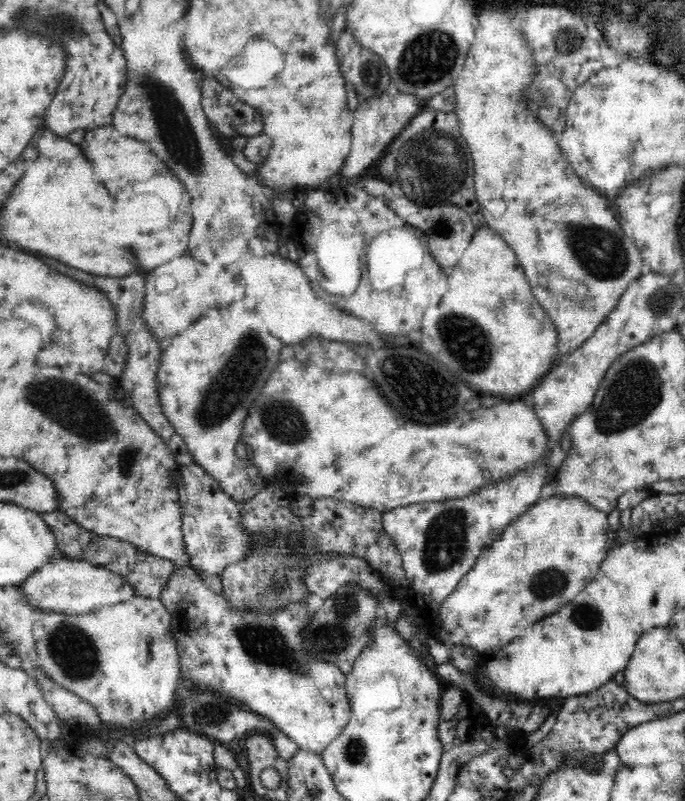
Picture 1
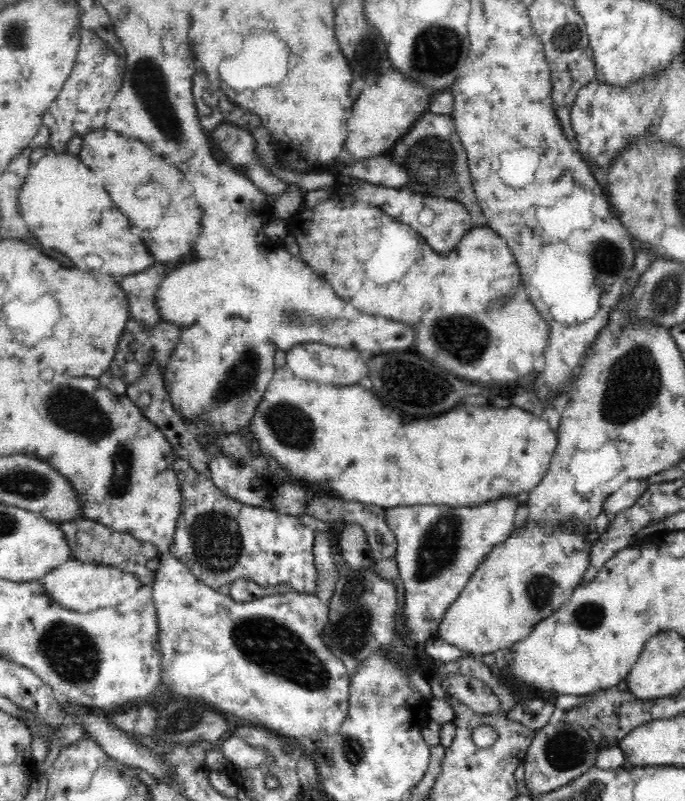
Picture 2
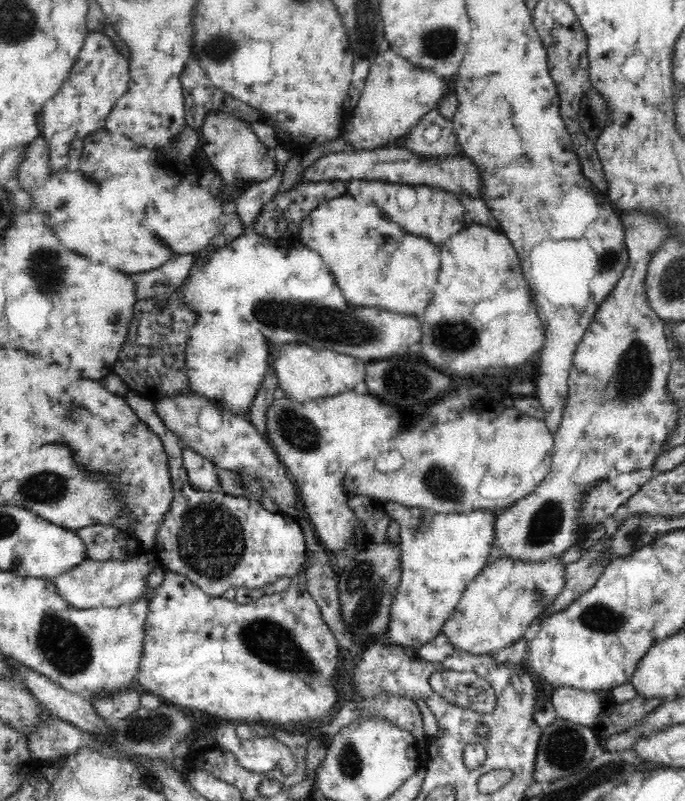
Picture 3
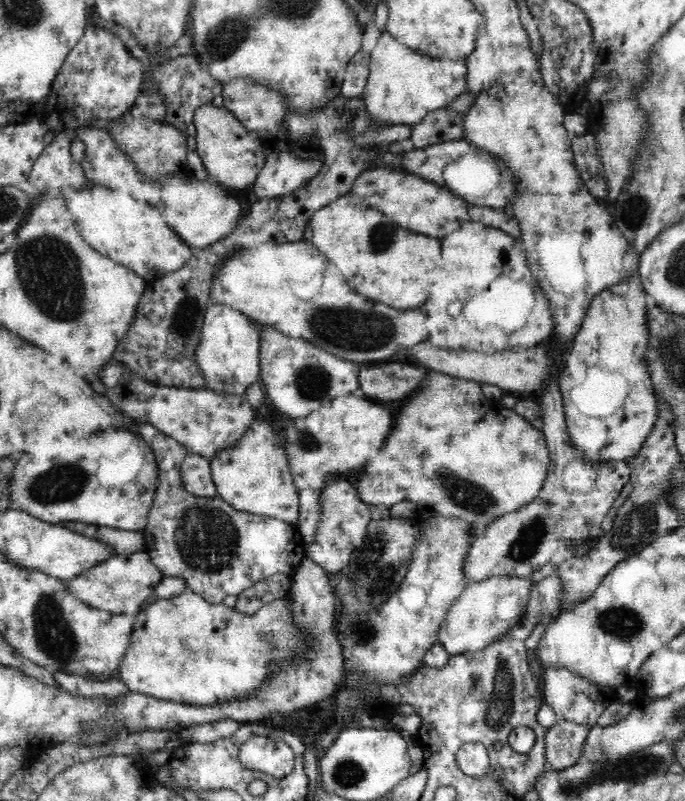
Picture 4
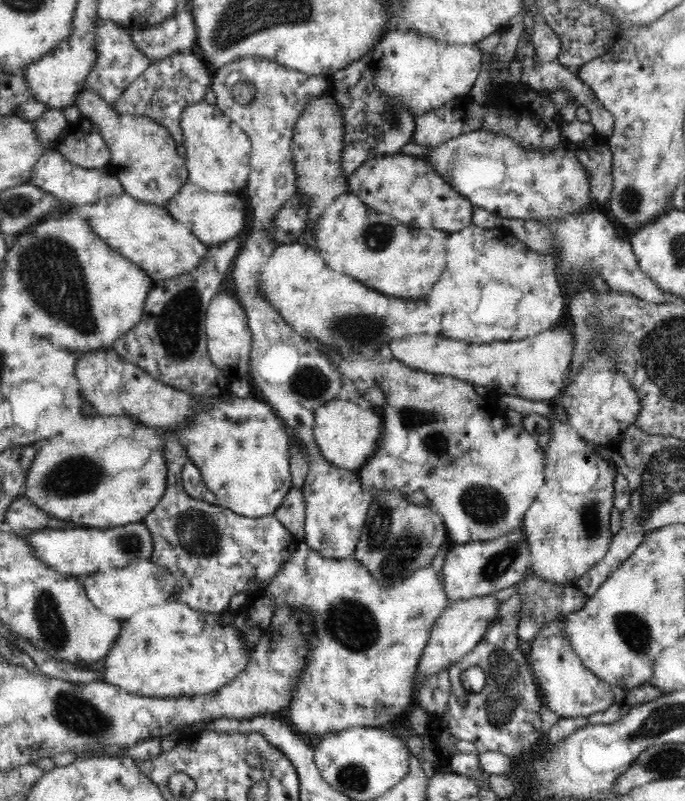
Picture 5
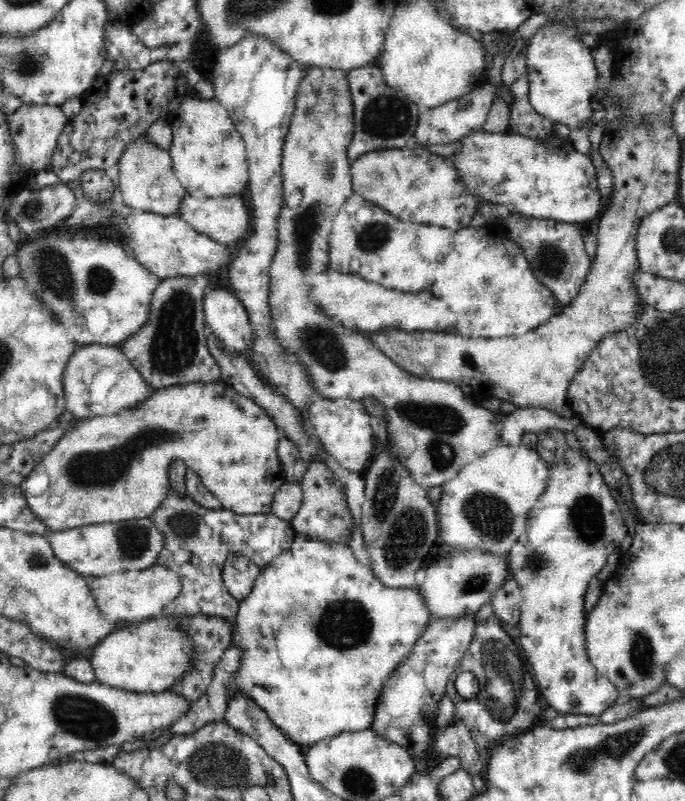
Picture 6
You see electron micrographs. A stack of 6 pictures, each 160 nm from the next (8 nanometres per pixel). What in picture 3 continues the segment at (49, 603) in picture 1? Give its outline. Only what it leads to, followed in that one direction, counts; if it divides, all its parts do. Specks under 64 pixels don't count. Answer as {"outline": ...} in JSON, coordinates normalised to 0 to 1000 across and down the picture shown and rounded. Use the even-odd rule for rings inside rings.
{"outline":[[[225,689],[196,693],[185,698],[158,698],[145,700],[127,695],[102,714],[93,714],[77,723],[85,742],[111,760],[136,760],[143,758],[172,759],[193,754],[213,742],[213,727],[222,709],[231,705]]]}

